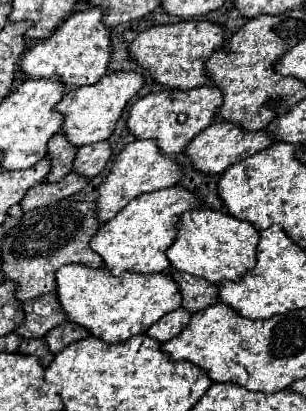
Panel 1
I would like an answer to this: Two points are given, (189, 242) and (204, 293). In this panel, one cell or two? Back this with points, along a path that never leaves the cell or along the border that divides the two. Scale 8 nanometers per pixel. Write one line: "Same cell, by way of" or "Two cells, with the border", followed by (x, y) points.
Two cells, with the border (170, 268), (172, 268), (172, 270), (188, 273), (189, 275), (195, 277), (202, 277), (204, 280), (210, 281), (212, 284), (215, 284), (217, 286)

